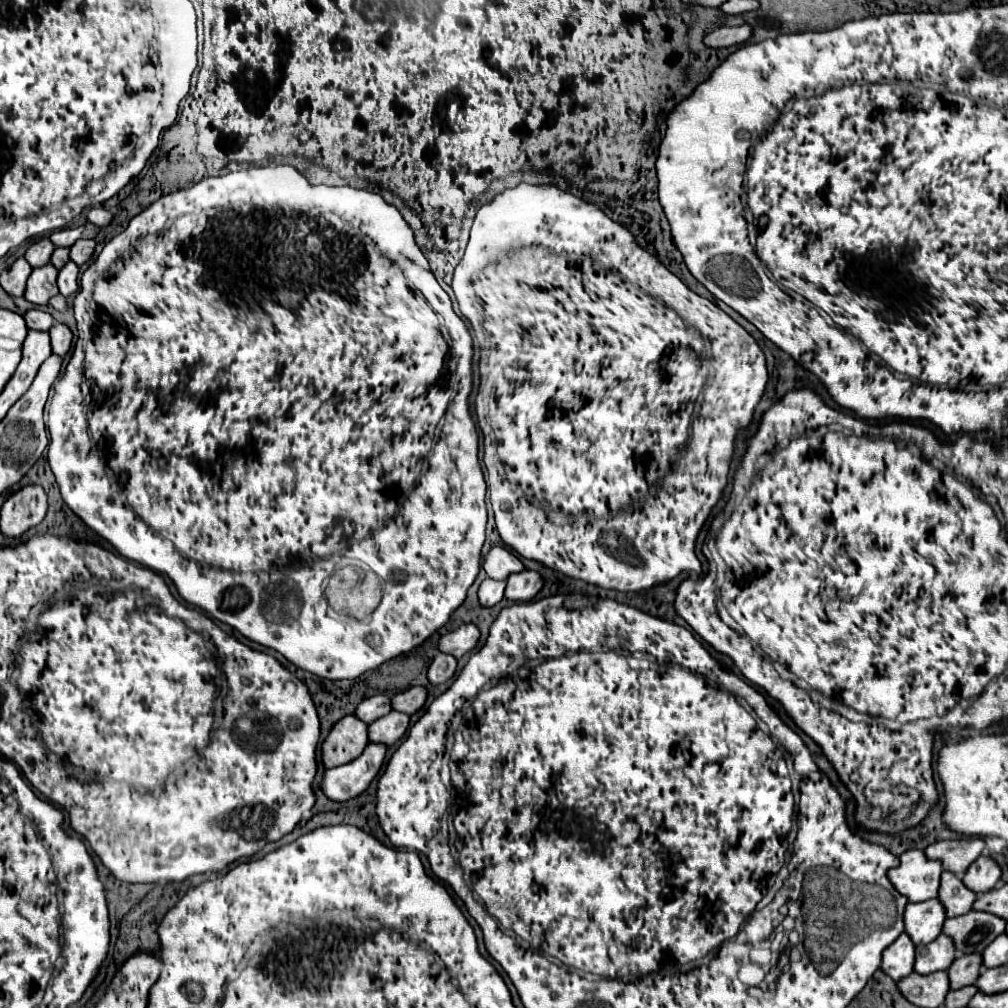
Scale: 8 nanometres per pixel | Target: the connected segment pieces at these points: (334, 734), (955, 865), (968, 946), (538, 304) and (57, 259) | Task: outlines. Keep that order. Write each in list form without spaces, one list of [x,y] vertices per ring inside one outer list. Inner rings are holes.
[[[358,717],[340,719],[322,745],[322,761],[326,769],[346,765],[358,759],[368,745],[368,725]]]
[[[974,837],[960,841],[936,841],[928,845],[924,853],[930,859],[940,859],[944,869],[962,877],[962,873],[966,873],[966,865],[970,865],[970,861],[976,861],[978,855],[982,855],[982,849],[984,849],[984,839]]]
[[[970,911],[966,915],[946,919],[944,923],[944,933],[954,939],[956,957],[986,949],[986,945],[1004,933],[1004,929],[1006,921],[1002,921],[1002,917],[994,917],[984,911]]]
[[[520,183],[514,189],[502,191],[490,203],[478,209],[466,253],[454,271],[452,289],[456,293],[462,315],[472,325],[474,343],[478,343],[482,351],[482,385],[478,393],[480,403],[476,407],[476,415],[478,425],[484,433],[486,483],[496,517],[496,529],[502,541],[514,551],[518,551],[522,557],[540,561],[564,573],[566,577],[582,579],[586,583],[616,591],[650,589],[662,581],[676,577],[680,571],[700,573],[702,565],[694,553],[698,531],[702,529],[706,517],[710,515],[710,509],[716,505],[716,501],[722,495],[722,489],[726,487],[734,437],[742,427],[750,425],[754,407],[760,401],[768,381],[764,353],[754,341],[754,337],[742,325],[738,325],[728,313],[724,313],[716,303],[688,289],[656,257],[644,251],[624,225],[608,219],[596,205],[586,203],[566,191],[560,191],[554,185]],[[518,243],[524,243],[524,247],[532,247],[526,249],[530,251],[530,255],[524,253],[520,261],[516,261],[516,253],[522,249],[522,245]],[[486,373],[488,385],[492,387],[494,395],[492,405],[488,405],[488,425]]]
[[[56,247],[54,249],[54,253],[52,253],[52,265],[54,267],[58,267],[58,269],[62,269],[62,265],[66,263],[70,259],[70,249],[68,247]]]

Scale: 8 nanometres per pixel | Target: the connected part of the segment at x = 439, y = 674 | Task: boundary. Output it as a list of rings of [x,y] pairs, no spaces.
[[[438,653],[432,661],[432,665],[428,667],[428,679],[432,685],[440,685],[448,679],[454,677],[456,673],[456,667],[458,667],[458,661],[456,657],[448,655],[448,653]]]

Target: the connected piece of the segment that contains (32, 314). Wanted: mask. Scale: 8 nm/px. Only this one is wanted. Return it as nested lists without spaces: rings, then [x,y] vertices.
[[[30,309],[24,315],[28,329],[36,329],[36,331],[48,331],[54,325],[54,319],[50,313],[46,313],[44,309]]]

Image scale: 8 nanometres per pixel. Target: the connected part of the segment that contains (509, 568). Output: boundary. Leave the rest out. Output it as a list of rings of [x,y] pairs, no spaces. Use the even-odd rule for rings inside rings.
[[[492,547],[490,553],[486,555],[482,567],[488,573],[488,577],[492,577],[492,579],[506,579],[512,573],[524,571],[522,561],[504,547]]]

